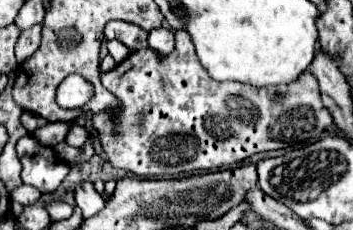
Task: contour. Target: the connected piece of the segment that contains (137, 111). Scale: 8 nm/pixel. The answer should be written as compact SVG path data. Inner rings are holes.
M183 29L177 33L177 45L169 55L159 57L157 51L139 49L133 51L115 69L101 73L101 85L119 97L125 105L125 115L117 125L117 133L109 135L109 117L105 113L93 113L91 123L101 141L107 161L117 167L135 173L145 179L171 179L187 177L193 171L217 171L235 167L247 161L255 153L277 151L309 139L319 139L327 125L333 123L331 113L325 109L319 97L319 85L309 71L303 71L289 85L275 87L251 87L245 83L217 83L209 77L197 59L191 35Z

